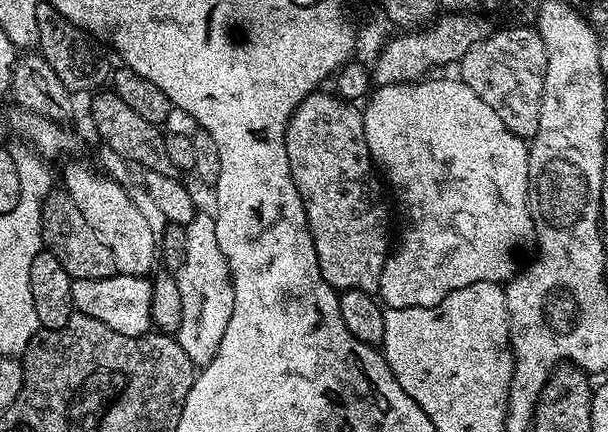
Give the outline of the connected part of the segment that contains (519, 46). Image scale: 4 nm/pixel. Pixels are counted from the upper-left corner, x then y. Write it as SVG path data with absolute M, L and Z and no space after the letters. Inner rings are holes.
M513 26L510 30L494 29L488 38L477 42L461 57L459 77L515 132L531 140L539 128L543 100L543 80L547 76L547 52L539 32L532 26Z

